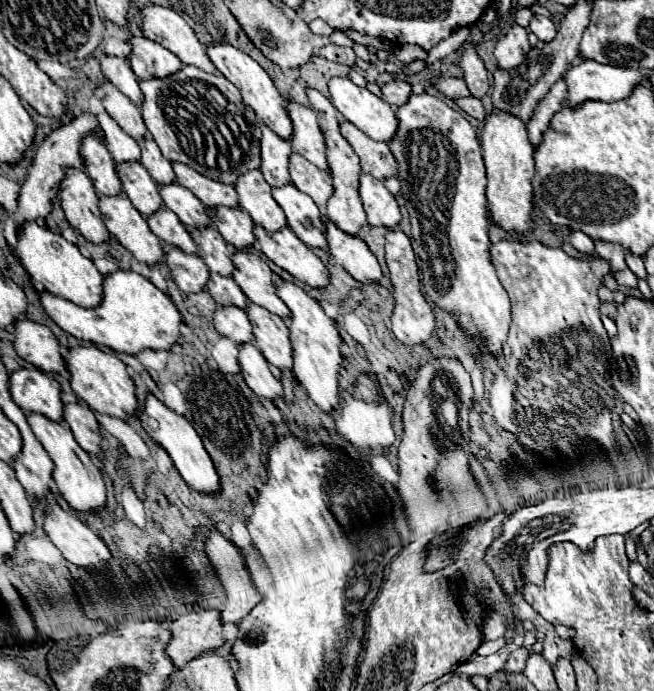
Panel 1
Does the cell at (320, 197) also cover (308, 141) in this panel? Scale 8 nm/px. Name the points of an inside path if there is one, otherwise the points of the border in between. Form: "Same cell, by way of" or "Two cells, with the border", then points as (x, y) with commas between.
Two cells, with the border (294, 153), (301, 154), (301, 156), (307, 158), (309, 162), (315, 164), (317, 168), (320, 168), (321, 170), (327, 172), (327, 174), (331, 175)

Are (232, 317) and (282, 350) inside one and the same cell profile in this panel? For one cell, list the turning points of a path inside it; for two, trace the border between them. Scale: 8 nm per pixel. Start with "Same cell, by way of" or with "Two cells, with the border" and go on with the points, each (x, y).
Two cells, with the border (246, 311), (247, 316), (249, 317), (249, 320), (251, 321), (253, 327), (253, 334), (255, 335), (254, 343)

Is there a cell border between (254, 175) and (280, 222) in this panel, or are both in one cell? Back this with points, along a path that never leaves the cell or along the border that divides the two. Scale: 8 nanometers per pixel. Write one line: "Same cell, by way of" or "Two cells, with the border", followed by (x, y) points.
Same cell, by way of (250, 183)

